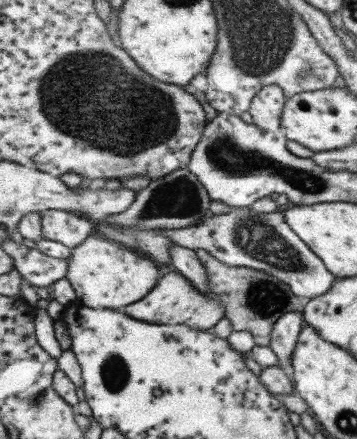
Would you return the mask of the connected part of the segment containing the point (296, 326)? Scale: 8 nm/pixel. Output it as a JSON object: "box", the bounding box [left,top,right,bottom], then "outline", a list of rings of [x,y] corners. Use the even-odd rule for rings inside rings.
{"box":[270,310,306,376],"outline":[[[299,310],[284,313],[276,322],[271,334],[270,347],[280,359],[280,368],[283,368],[288,375],[292,376],[293,352],[302,332],[302,327],[306,324],[303,313]]]}

